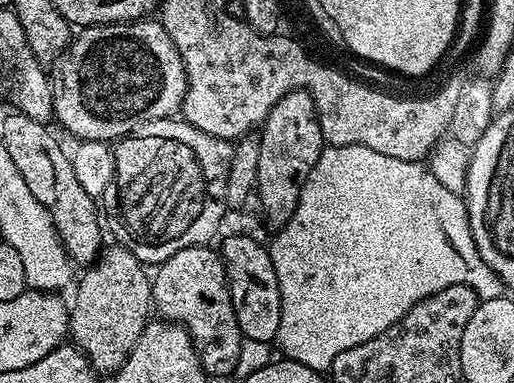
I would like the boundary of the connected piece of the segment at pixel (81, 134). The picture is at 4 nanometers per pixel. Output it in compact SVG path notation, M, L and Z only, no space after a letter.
M146 18L143 20L134 20L128 24L94 24L86 27L84 30L72 37L71 43L67 49L67 55L64 57L65 65L61 68L61 88L56 89L55 99L53 101L53 110L56 119L61 119L61 124L70 132L71 135L77 136L78 141L83 140L104 140L106 142L116 142L122 136L130 135L134 130L140 129L153 120L168 120L176 117L181 111L181 103L187 90L187 78L185 77L185 67L183 58L179 58L179 50L175 42L167 34L167 30L156 19Z

